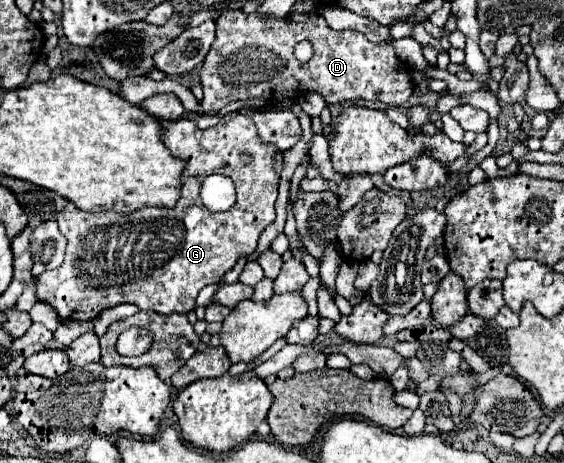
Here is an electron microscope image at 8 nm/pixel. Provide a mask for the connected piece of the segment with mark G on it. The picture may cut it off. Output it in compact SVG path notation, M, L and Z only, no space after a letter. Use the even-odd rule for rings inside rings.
M235 116L233 120L229 122L219 122L217 126L211 126L207 130L201 130L197 128L197 124L193 120L175 120L169 124L169 128L163 132L163 142L165 146L173 152L175 158L181 158L187 162L187 168L183 172L183 192L181 192L181 198L177 202L175 208L167 210L167 208L141 208L137 212L131 212L131 214L117 214L117 212L97 212L97 214L89 214L89 212L83 212L79 210L75 204L67 204L65 210L61 210L57 214L57 224L59 224L59 230L63 232L63 236L67 238L67 248L65 248L65 260L59 268L55 270L49 270L49 272L43 272L37 276L37 288L35 288L35 298L37 302L47 302L49 306L55 308L57 316L61 320L95 320L103 310L107 308L113 308L113 306L119 306L119 304L135 304L139 310L153 310L153 312L159 312L159 314L173 314L173 312L179 312L179 314L187 314L193 310L195 306L195 298L197 294L201 292L201 288L205 288L207 284L217 284L219 278L229 272L239 258L247 258L251 252L255 252L257 248L257 240L261 236L261 232L275 220L275 200L277 200L277 188L279 188L279 174L275 172L273 164L275 164L275 156L279 154L279 148L275 144L267 144L267 142L261 142L259 134L257 134L257 128L253 124L251 118L247 116ZM241 154L249 154L249 162L243 162L241 160ZM211 174L223 174L223 176L229 176L235 184L235 190L237 190L237 202L227 210L227 212L211 212L203 206L201 202L201 196L199 196L199 188L203 184L203 180Z

